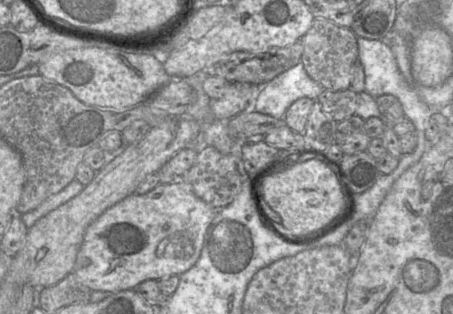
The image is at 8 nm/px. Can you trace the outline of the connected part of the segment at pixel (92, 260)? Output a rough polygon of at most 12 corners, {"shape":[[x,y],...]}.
{"shape":[[185,182],[88,226],[70,274],[135,289],[199,259],[215,213]]}

